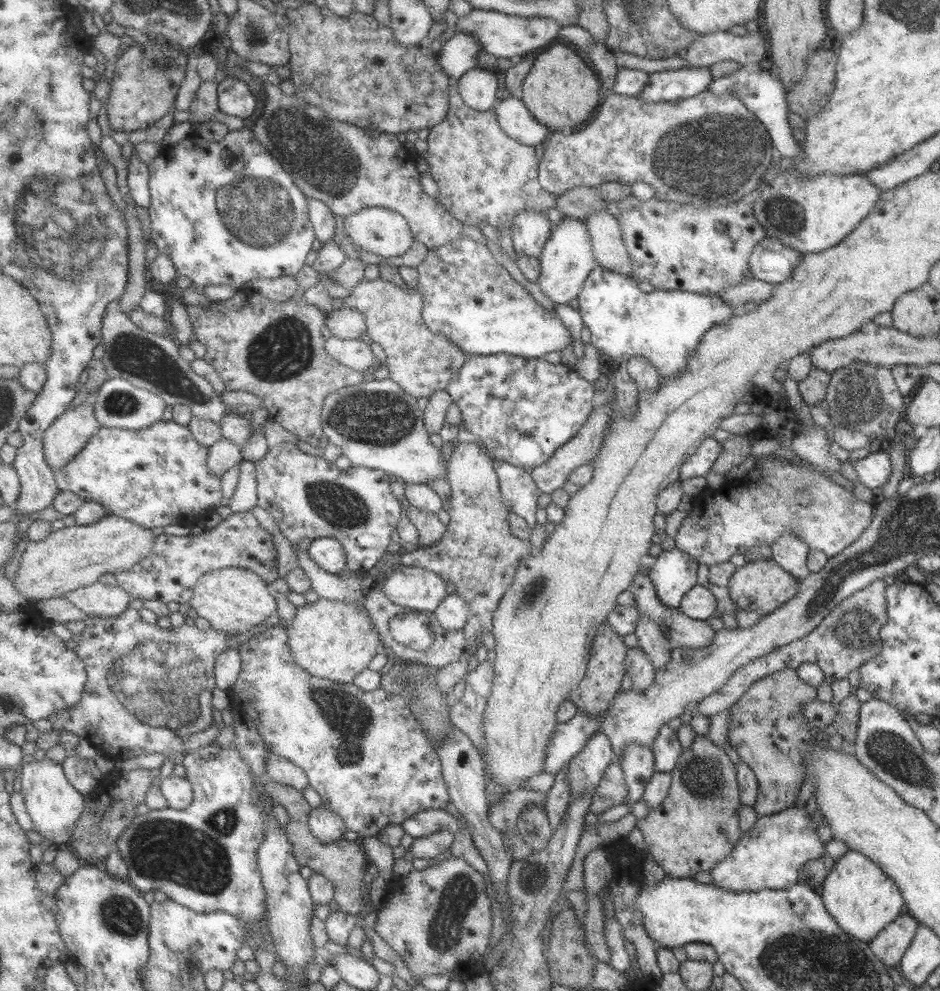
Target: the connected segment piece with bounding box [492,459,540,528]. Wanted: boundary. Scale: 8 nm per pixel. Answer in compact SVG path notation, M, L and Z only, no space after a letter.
M497 459L492 460L492 467L507 510L523 518L533 528L537 523L535 513L538 510L537 496L540 490L535 486L530 471Z

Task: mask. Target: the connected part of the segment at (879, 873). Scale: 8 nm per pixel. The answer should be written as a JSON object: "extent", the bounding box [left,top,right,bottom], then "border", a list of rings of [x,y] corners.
{"extent":[820,849,904,942],"border":[[[851,849],[834,861],[833,866],[820,884],[825,910],[837,926],[855,940],[869,942],[894,918],[904,912],[901,892],[895,883],[866,856]]]}

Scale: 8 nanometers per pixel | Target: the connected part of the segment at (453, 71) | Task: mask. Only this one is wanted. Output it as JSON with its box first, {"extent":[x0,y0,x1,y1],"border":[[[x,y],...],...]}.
{"extent":[436,31,479,80],"border":[[[457,31],[442,43],[442,49],[436,59],[441,68],[451,80],[458,79],[466,70],[476,66],[479,51],[479,41],[472,34]]]}

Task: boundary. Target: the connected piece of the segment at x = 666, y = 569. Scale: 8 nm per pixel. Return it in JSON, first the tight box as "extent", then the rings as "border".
{"extent":[648,548,697,609],"border":[[[676,548],[663,550],[650,561],[648,577],[655,590],[655,596],[663,607],[679,609],[681,598],[695,586],[697,565],[696,560]]]}

